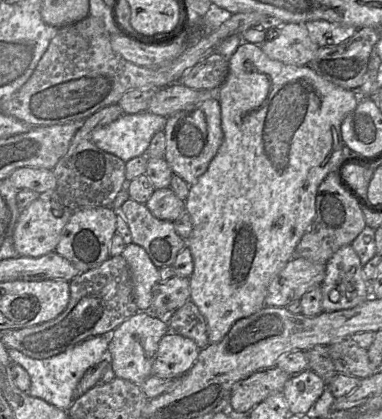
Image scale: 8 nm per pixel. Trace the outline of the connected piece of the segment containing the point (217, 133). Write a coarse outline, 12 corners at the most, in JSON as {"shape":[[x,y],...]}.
{"shape":[[219,101],[167,117],[165,160],[193,185],[223,141]]}

